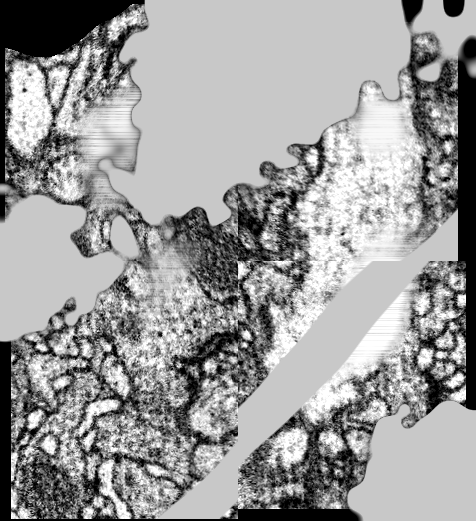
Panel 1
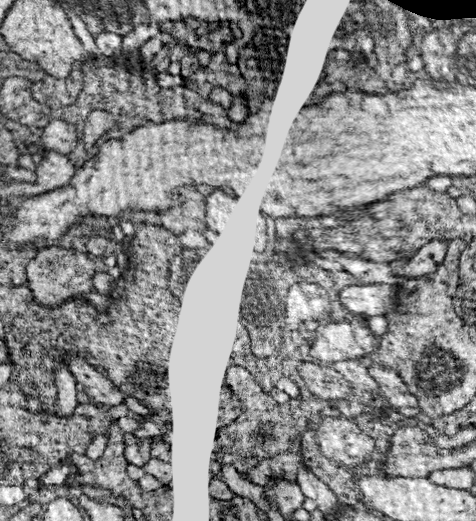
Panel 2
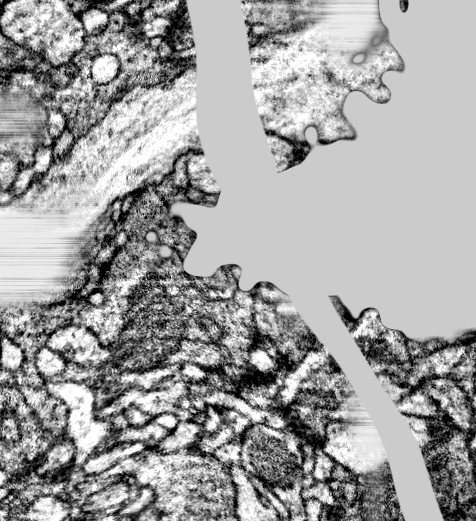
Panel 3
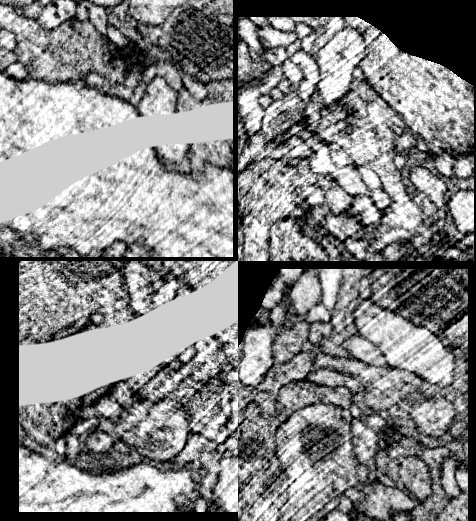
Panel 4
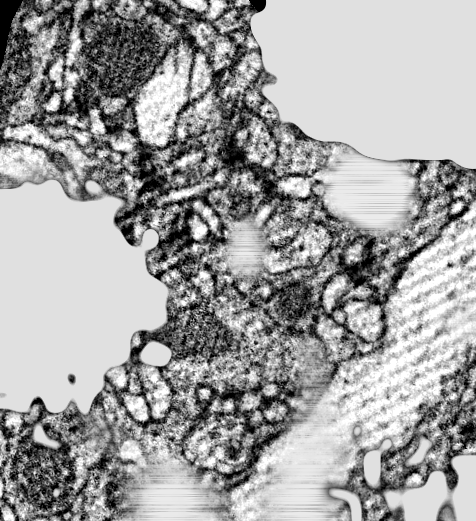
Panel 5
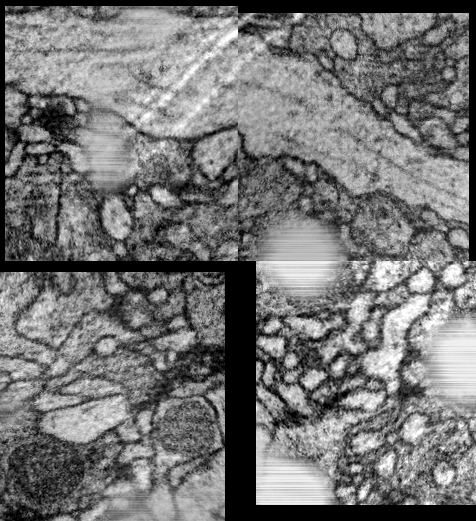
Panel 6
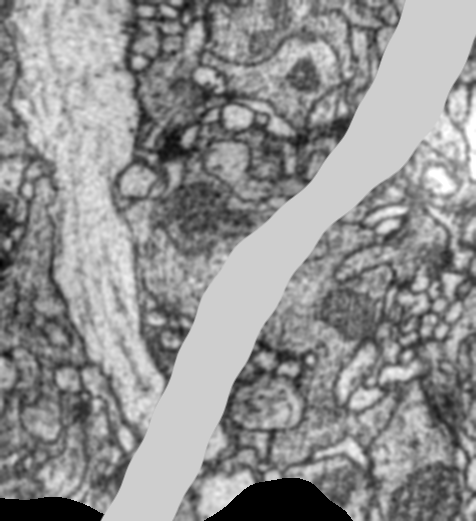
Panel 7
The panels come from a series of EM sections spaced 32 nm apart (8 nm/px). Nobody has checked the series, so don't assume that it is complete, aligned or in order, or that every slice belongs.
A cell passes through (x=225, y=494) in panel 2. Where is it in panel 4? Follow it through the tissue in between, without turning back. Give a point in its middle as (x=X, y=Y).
(x=339, y=156)

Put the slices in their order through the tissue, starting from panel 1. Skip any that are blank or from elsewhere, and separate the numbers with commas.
1, 2, 4, 7, 5, 3, 6

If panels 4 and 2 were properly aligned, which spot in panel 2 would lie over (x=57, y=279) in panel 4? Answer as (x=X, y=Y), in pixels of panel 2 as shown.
(x=160, y=341)

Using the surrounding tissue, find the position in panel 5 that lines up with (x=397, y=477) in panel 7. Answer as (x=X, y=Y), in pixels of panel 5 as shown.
(x=79, y=457)

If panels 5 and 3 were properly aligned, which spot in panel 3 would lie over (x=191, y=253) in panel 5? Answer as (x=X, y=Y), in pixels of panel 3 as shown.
(x=235, y=352)

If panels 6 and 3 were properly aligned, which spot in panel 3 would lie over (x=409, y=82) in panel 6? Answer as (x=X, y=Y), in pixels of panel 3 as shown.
(x=33, y=102)

